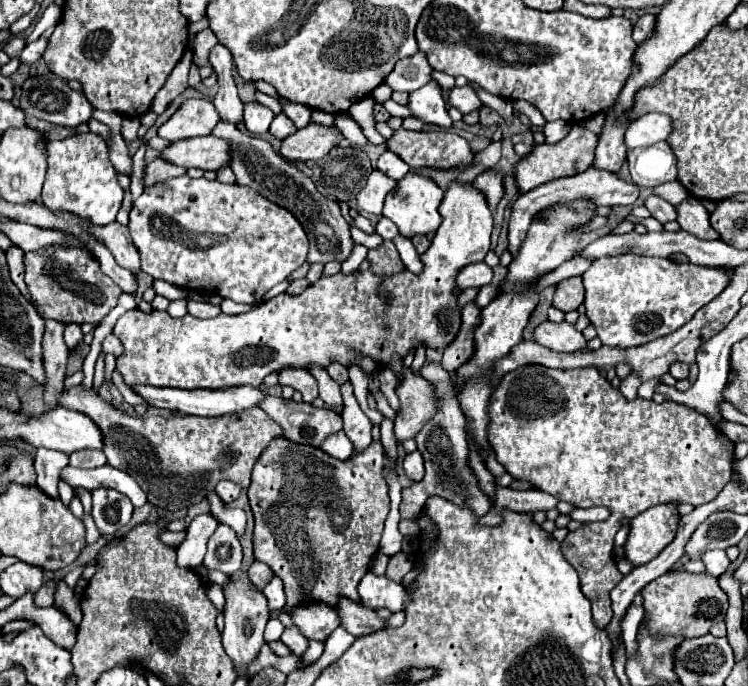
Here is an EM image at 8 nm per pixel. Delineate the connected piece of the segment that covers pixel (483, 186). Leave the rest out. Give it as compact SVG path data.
M496 169L484 171L484 173L480 173L474 179L474 187L478 187L486 195L486 203L490 203L492 213L496 211L502 195L504 195L504 183L502 183L502 179L504 179L504 175L500 171L496 171Z

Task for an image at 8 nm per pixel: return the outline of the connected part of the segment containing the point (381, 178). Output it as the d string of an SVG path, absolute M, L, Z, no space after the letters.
M372 171L366 187L358 193L358 205L372 215L380 215L382 213L382 205L384 205L384 197L396 187L396 181L386 177L380 171Z

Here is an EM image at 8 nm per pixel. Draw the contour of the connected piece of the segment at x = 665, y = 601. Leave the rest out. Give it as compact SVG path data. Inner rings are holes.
M668 571L662 579L654 579L642 589L644 615L652 635L682 635L686 639L706 635L710 627L724 621L728 611L728 595L720 589L718 579L702 573Z

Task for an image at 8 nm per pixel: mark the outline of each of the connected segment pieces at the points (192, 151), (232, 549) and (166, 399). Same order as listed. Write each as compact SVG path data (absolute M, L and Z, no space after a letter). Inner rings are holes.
M214 135L182 139L162 151L162 157L186 169L198 167L202 171L218 171L218 167L230 165L230 143Z
M220 523L208 541L204 565L210 569L218 569L226 575L234 575L240 569L240 563L242 563L240 541L234 535L232 527Z
M130 387L130 389L136 395L140 395L150 407L168 409L168 411L182 413L182 415L202 415L202 417L244 411L248 407L256 407L258 401L268 397L262 389L254 389L254 387L236 387L236 389L230 389L230 391L212 391L212 389L186 391L186 389L174 389L174 387Z

